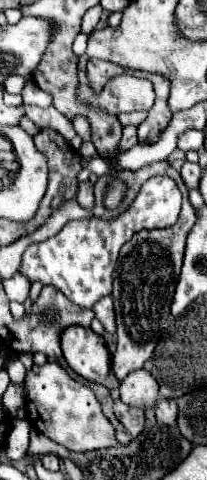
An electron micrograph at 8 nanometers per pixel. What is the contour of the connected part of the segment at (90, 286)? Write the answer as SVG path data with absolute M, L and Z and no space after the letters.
M168 176L150 178L130 210L120 214L118 218L104 222L98 218L92 220L72 220L68 222L56 236L30 244L22 256L22 274L28 276L30 282L40 280L42 284L50 284L58 288L66 298L82 308L92 308L102 296L112 292L112 272L118 260L120 248L138 232L138 230L162 229L172 226L180 214L180 190Z

